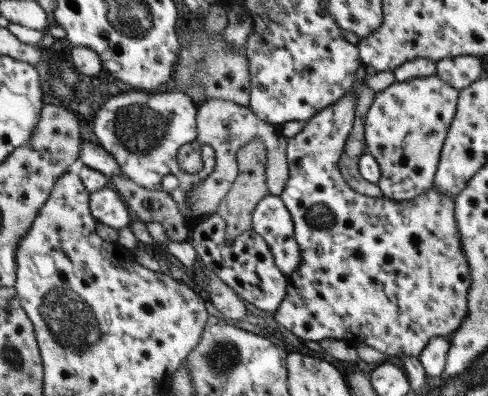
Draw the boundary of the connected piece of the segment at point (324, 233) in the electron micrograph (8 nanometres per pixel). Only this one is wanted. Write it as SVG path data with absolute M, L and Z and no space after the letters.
M365 65L361 66L360 71L357 72L356 82L353 84L351 91L346 93L340 100L337 100L335 104L322 109L315 117L312 117L311 120L306 122L305 129L301 131L301 134L291 137L288 143L288 160L290 161L292 175L281 197L285 205L289 208L294 221L296 240L302 249L302 262L288 276L288 295L281 304L281 307L270 316L281 327L304 341L308 340L320 343L325 339L339 339L339 341L345 341L354 348L358 348L361 345L369 345L369 347L373 347L373 349L377 349L377 351L381 351L381 353L385 353L385 355L391 357L400 358L401 355L420 357L421 353L429 346L429 343L433 341L433 338L449 336L460 327L460 324L464 321L464 317L468 315L470 267L466 262L465 253L462 250L458 225L454 218L454 208L456 205L451 196L444 196L431 187L424 194L417 196L415 200L397 201L385 196L372 198L359 193L345 181L344 174L340 170L340 159L356 123L356 111L359 100L357 91L363 88L362 83L364 83L364 77L366 77L367 73L367 67Z

